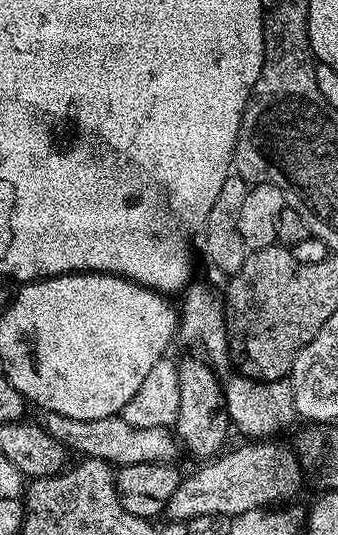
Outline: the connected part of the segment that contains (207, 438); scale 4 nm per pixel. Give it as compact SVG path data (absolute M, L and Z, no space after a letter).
M204 358L181 359L179 363L179 413L175 424L175 434L197 461L208 461L220 454L226 446L225 438L231 432L229 410L225 404L222 380L212 371Z

